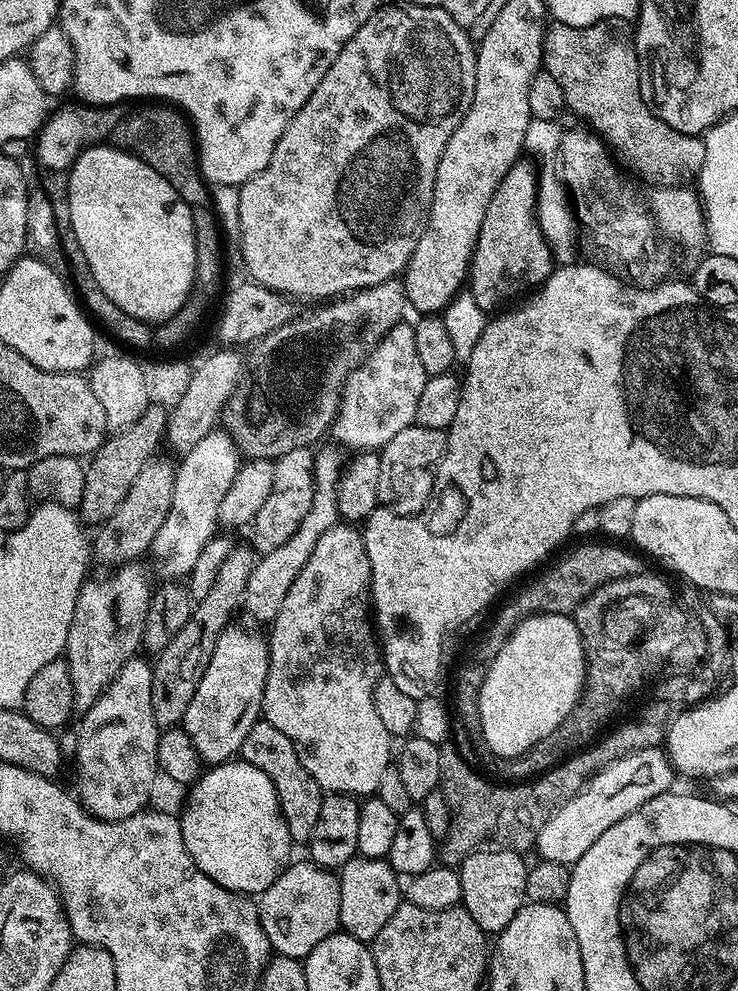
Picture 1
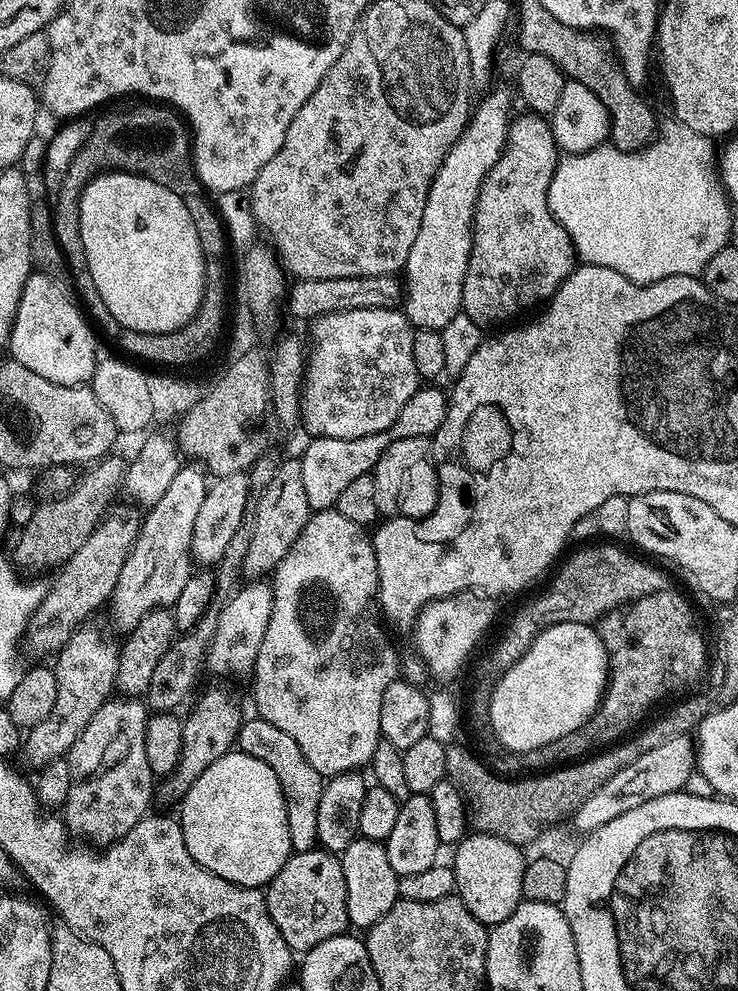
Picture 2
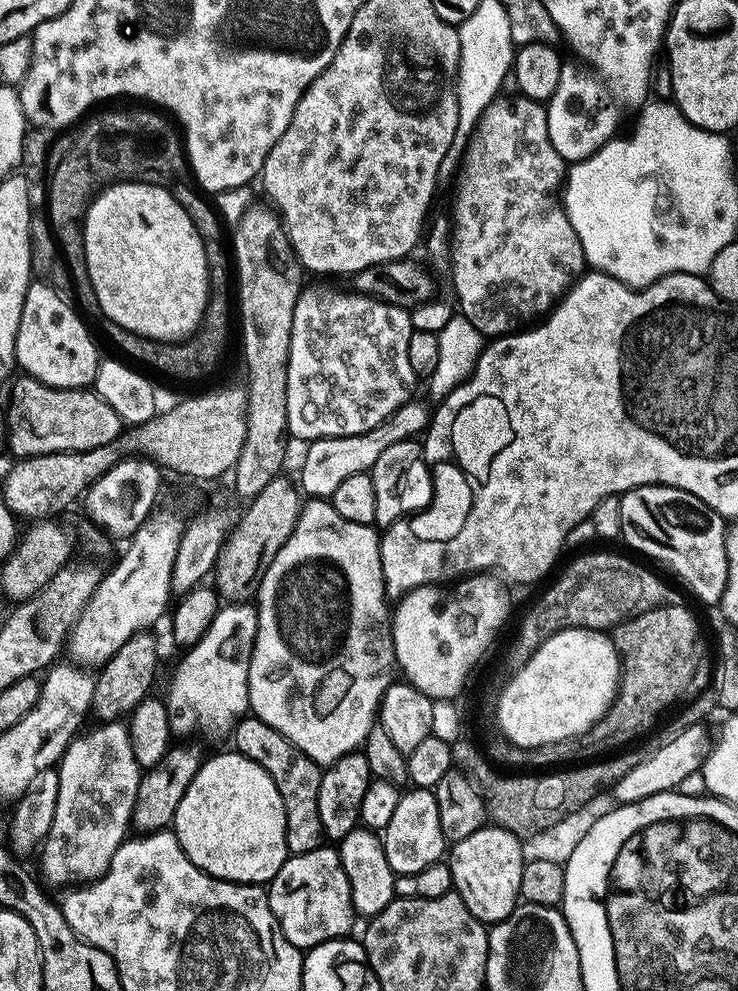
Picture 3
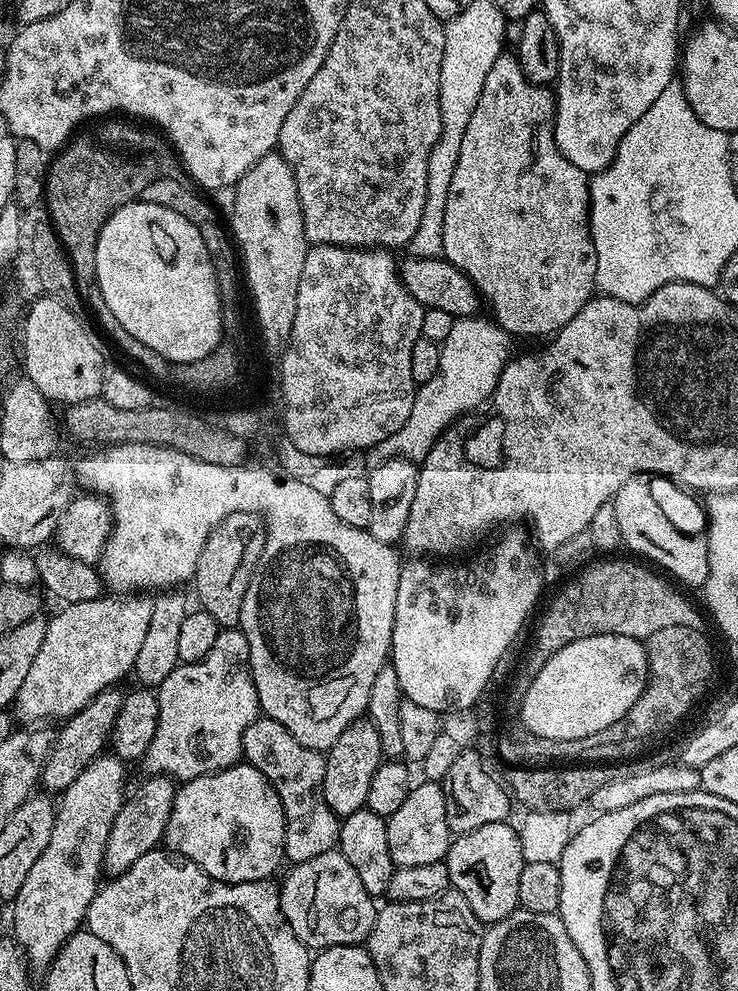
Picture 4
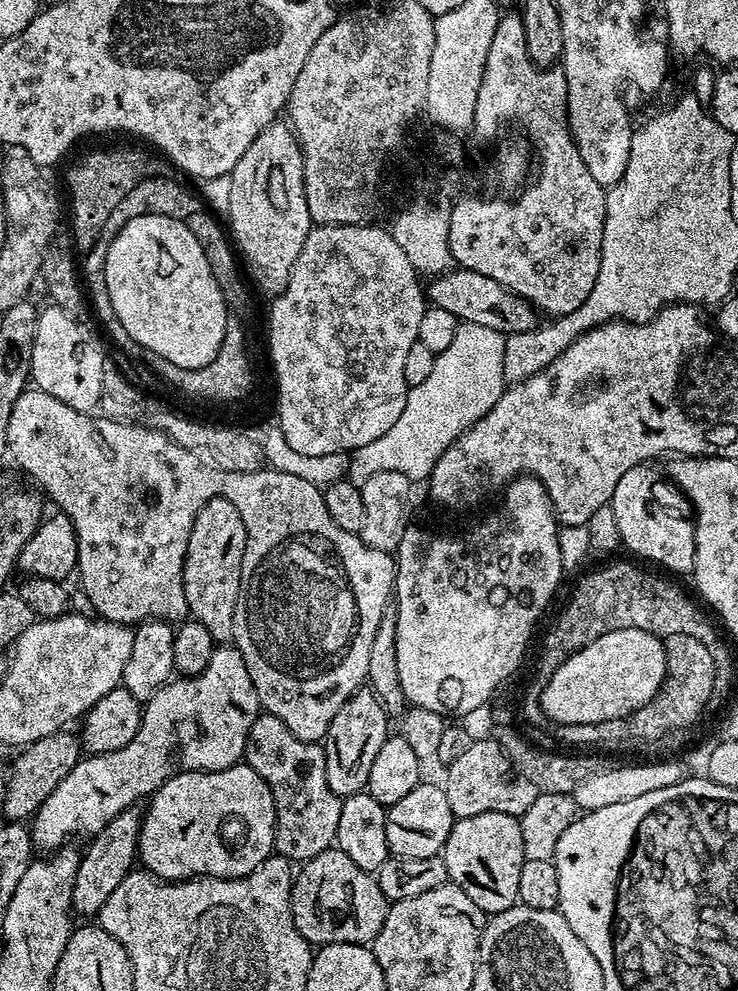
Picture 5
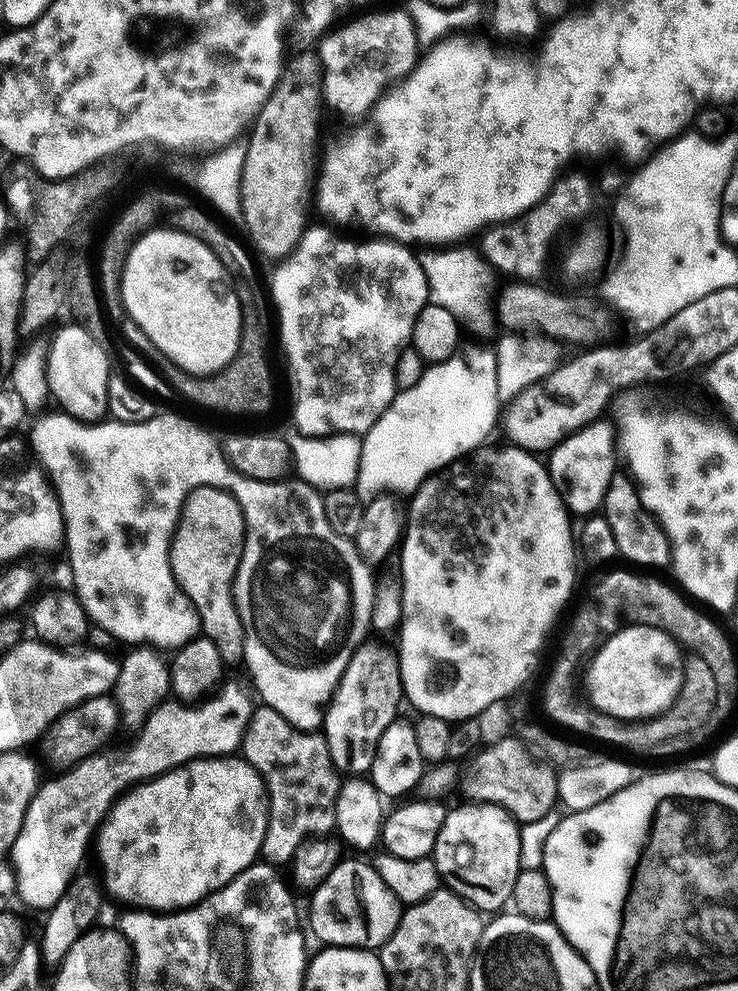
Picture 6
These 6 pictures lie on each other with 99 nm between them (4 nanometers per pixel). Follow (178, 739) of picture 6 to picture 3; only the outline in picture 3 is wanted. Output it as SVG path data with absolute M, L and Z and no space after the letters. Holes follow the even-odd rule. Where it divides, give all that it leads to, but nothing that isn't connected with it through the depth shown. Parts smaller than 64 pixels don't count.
M224 606L217 611L214 622L206 630L202 637L193 648L187 649L183 653L184 657L180 660L180 665L172 672L172 681L168 684L168 696L166 695L166 705L170 717L170 732L173 737L188 736L193 732L200 740L220 740L224 735L231 733L235 729L236 723L249 711L248 707L248 675L250 674L250 662L252 661L252 651L256 641L256 610L252 606Z

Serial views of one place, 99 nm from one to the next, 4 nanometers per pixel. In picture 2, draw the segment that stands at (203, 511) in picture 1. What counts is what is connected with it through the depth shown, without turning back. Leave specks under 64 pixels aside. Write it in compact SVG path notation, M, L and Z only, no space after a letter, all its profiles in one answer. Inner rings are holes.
M186 464L180 468L169 489L156 504L151 505L146 520L144 518L139 527L136 542L110 599L114 616L123 630L136 628L138 622L157 607L173 607L186 588L186 582L194 574L191 554L193 532L205 502L208 478L199 465L193 465Z

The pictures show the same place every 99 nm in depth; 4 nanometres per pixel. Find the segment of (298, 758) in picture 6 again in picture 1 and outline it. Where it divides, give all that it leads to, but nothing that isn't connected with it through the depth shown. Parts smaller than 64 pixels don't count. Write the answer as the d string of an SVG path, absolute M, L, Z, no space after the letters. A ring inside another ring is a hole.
M261 718L254 722L254 726L250 726L238 756L250 766L258 766L258 770L262 770L262 774L266 774L266 778L274 782L274 790L278 794L280 809L290 830L290 838L297 845L307 845L308 839L314 834L318 810L322 810L325 793L318 786L318 782L310 778L306 766L302 766L301 760L298 759L298 750L294 750L294 742L286 738L286 734L278 730L278 726L270 726L268 720Z

